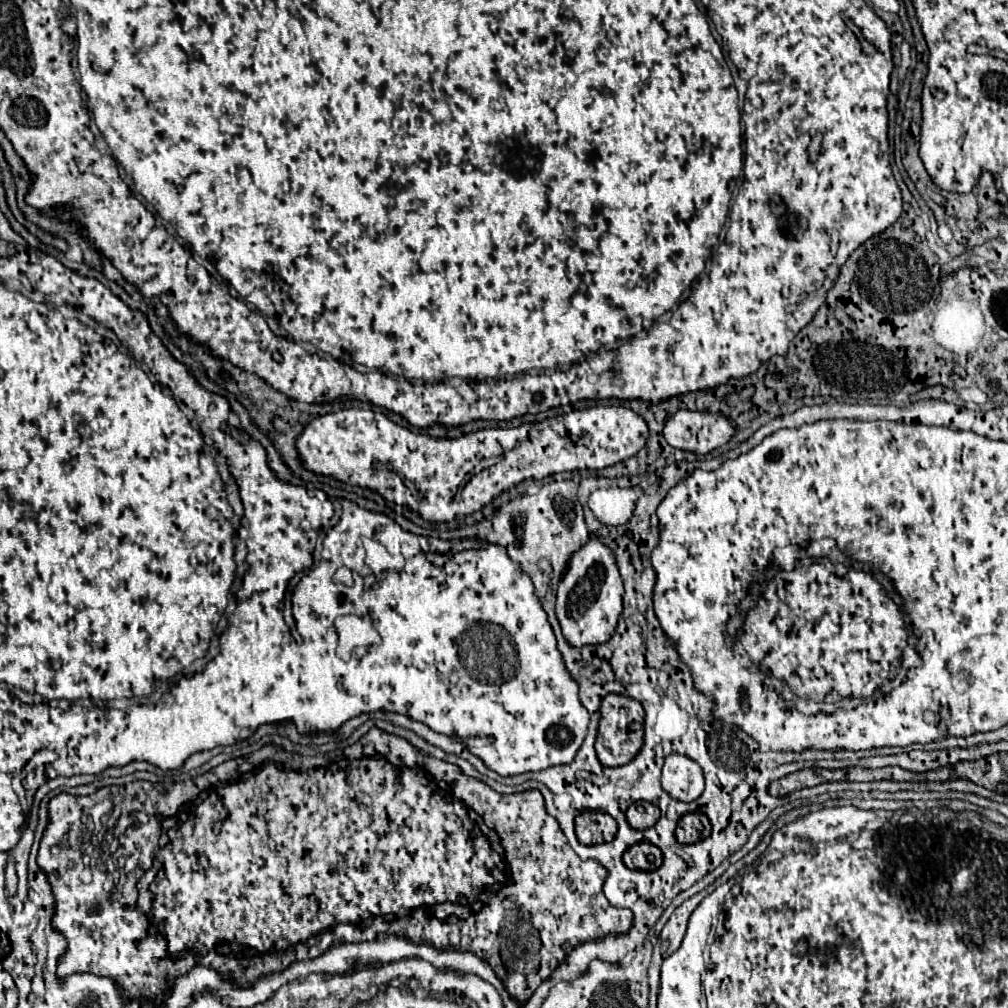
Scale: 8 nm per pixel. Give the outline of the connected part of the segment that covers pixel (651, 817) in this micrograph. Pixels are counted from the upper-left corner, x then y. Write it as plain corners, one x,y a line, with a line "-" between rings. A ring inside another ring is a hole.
645,800
635,802
627,808
627,822
635,830
645,830
645,828
653,826
659,820
659,816
661,816
661,810
655,804
645,802

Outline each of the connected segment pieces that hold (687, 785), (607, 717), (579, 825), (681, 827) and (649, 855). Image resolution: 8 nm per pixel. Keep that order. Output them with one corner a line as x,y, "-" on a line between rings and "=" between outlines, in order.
669,754
663,764
661,784
671,798
693,802
703,792
703,770
695,760
683,754
=
607,694
603,698
599,734
595,742
595,750
603,766
623,766
637,756
637,752
643,746
643,718
645,718
643,706
637,700
621,694
=
583,810
575,818
575,834
581,844
611,842
617,834
617,822
605,812
=
689,812
679,820
675,836
679,844
693,844
703,840
709,832
711,832
709,818
701,812
=
637,842
625,850
623,864
633,870
653,872
661,866
661,850
649,842

